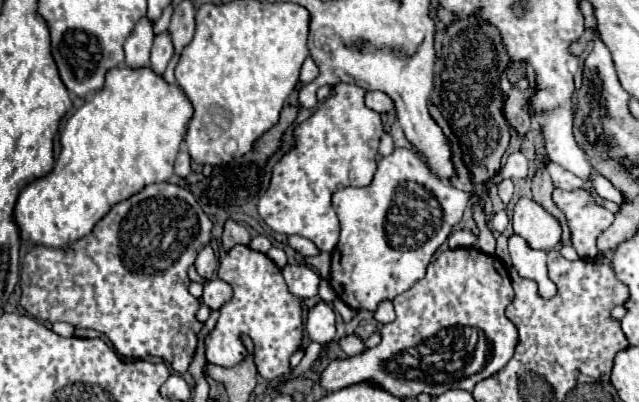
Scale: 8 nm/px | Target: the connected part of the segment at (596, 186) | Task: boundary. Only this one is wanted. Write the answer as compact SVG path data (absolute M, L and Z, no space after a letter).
M598 175L591 178L592 190L601 198L616 202L622 202L622 194L604 177Z

